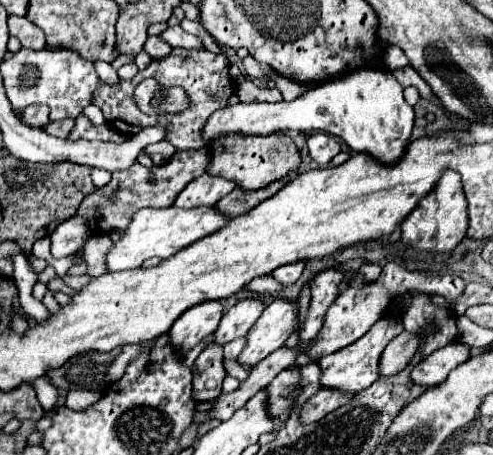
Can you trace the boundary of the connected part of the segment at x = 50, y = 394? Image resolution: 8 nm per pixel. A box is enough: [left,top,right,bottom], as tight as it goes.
[34,374,58,414]

